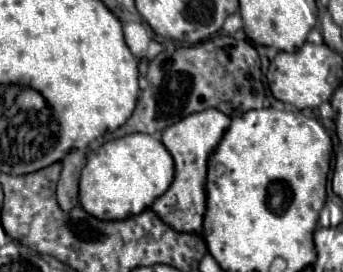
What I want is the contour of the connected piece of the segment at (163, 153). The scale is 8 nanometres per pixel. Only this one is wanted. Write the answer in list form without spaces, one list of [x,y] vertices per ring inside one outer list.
[[[131,133],[87,155],[87,165],[79,181],[79,201],[83,209],[97,219],[127,219],[149,209],[153,201],[169,189],[171,181],[173,157],[167,153],[165,145],[147,133]]]

